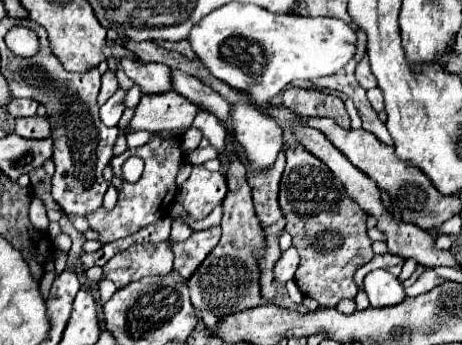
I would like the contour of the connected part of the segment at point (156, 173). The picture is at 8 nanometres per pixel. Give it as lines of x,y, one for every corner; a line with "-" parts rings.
153,137
149,143
135,147
135,149
127,149
125,153
121,153
119,157
113,157
111,165
113,165
113,173
117,177
121,177
121,165
131,157
137,155
145,161
145,171
141,175
141,179
137,183
129,183
123,181
123,189
119,191
119,201
115,205
113,211
105,211
103,207
97,209
97,213
89,215
89,225
93,231
97,231
101,237
101,243
109,243
127,235
137,233
139,229
143,229
145,225
155,223
157,219
161,219
161,215
165,217
169,213
169,207
175,199
177,193
177,185
175,185
175,177
179,173
181,163
185,161
185,153
181,147
181,139
179,137

